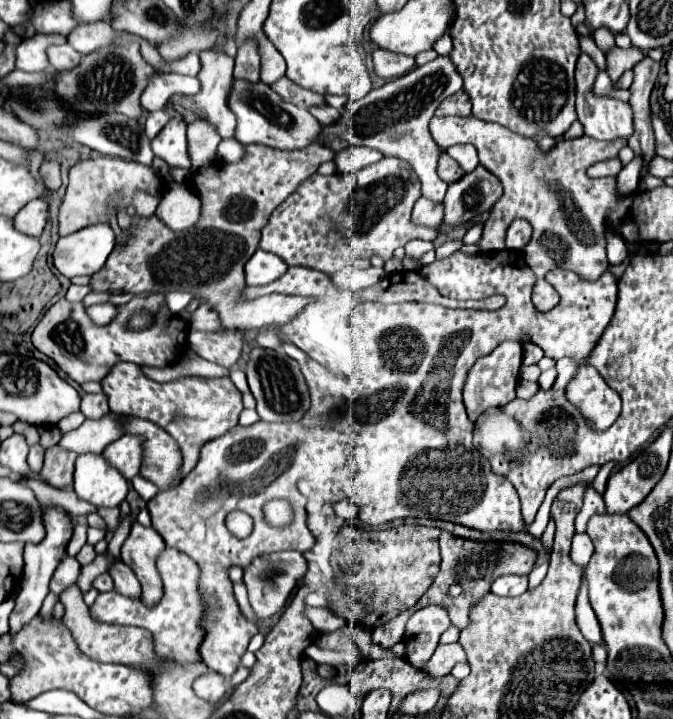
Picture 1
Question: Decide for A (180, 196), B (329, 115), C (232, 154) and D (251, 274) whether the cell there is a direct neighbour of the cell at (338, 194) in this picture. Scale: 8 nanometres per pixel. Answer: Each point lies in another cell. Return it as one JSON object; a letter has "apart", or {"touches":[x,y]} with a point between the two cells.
{"A":"apart","B":"apart","C":"apart","D":{"touches":[275,254]}}

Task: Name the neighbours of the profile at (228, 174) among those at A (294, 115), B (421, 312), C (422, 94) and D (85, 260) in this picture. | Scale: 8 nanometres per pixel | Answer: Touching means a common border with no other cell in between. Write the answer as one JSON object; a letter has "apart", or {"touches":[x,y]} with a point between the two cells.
{"A":{"touches":[277,147]},"B":{"touches":[308,302]},"C":{"touches":[326,146]},"D":{"touches":[104,262]}}

